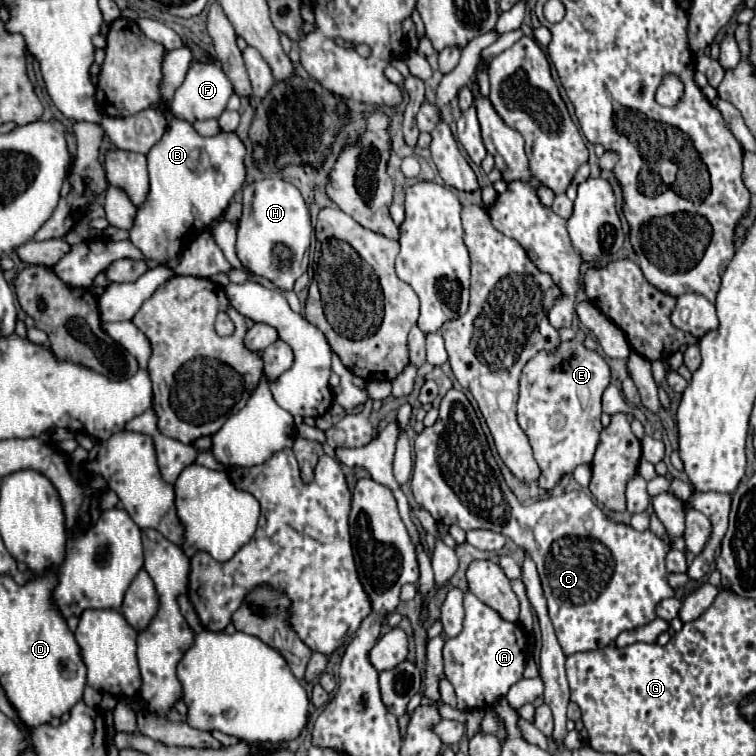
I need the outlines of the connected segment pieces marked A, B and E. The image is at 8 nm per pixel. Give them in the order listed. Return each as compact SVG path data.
M471 591L465 593L465 621L463 631L445 641L443 669L457 693L457 709L487 709L495 699L507 695L509 687L517 683L526 663L528 635L521 625L503 621L491 607L481 603Z
M173 117L165 135L161 141L147 153L147 163L149 163L149 193L137 209L135 223L131 227L131 243L139 247L145 255L147 267L157 267L165 265L169 259L177 259L183 249L187 247L191 235L201 233L203 229L209 227L209 223L217 217L223 215L227 209L229 201L233 195L243 187L247 169L245 169L245 155L247 149L243 141L237 137L237 133L217 133L215 137L203 137L199 135L191 123Z
M577 339L563 341L553 351L539 351L523 367L517 421L541 469L541 489L551 491L565 475L571 475L577 465L593 461L603 431L601 395L609 383L611 371L607 361Z

